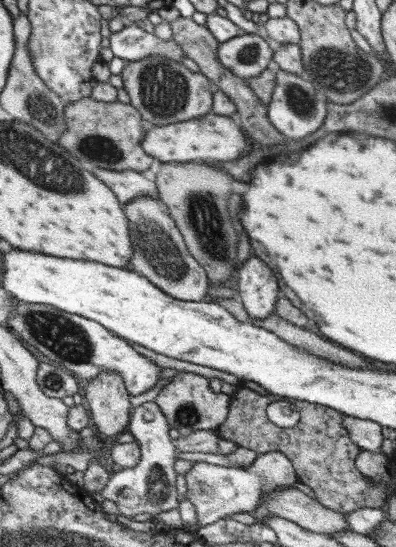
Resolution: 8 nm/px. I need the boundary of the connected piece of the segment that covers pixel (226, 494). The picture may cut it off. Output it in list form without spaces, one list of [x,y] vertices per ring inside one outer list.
[[[267,451],[257,454],[247,468],[225,467],[207,462],[193,463],[184,474],[186,499],[194,506],[195,526],[201,528],[236,513],[251,514],[257,508],[260,498],[273,489],[293,487],[298,481],[294,467],[282,451]]]

